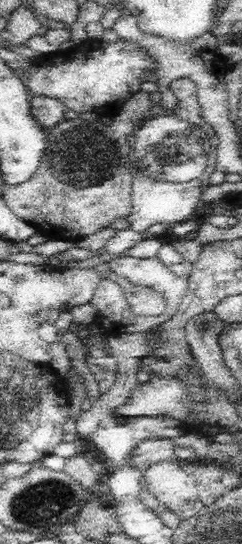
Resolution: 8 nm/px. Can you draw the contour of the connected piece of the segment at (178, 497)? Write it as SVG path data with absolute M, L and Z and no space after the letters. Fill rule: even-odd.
M164 460L152 464L144 471L143 478L146 479L145 490L180 517L188 519L201 506L196 478L185 473L178 462Z

